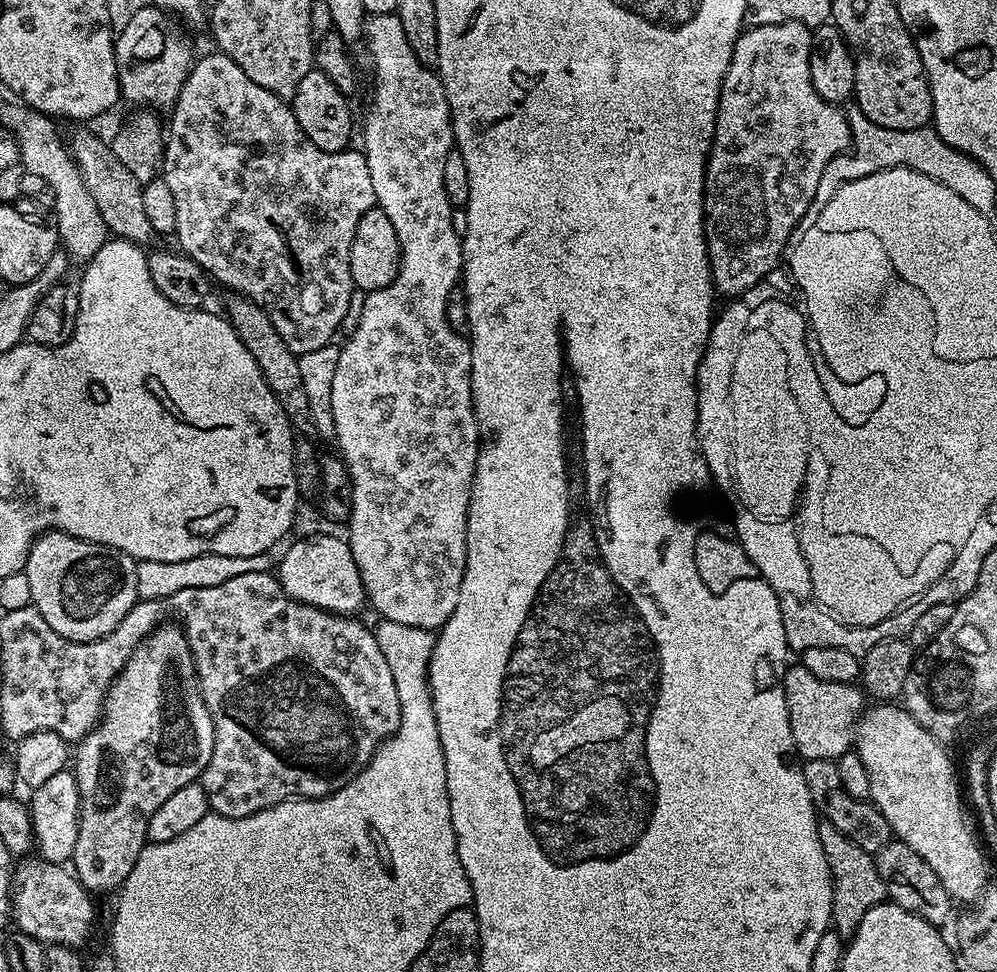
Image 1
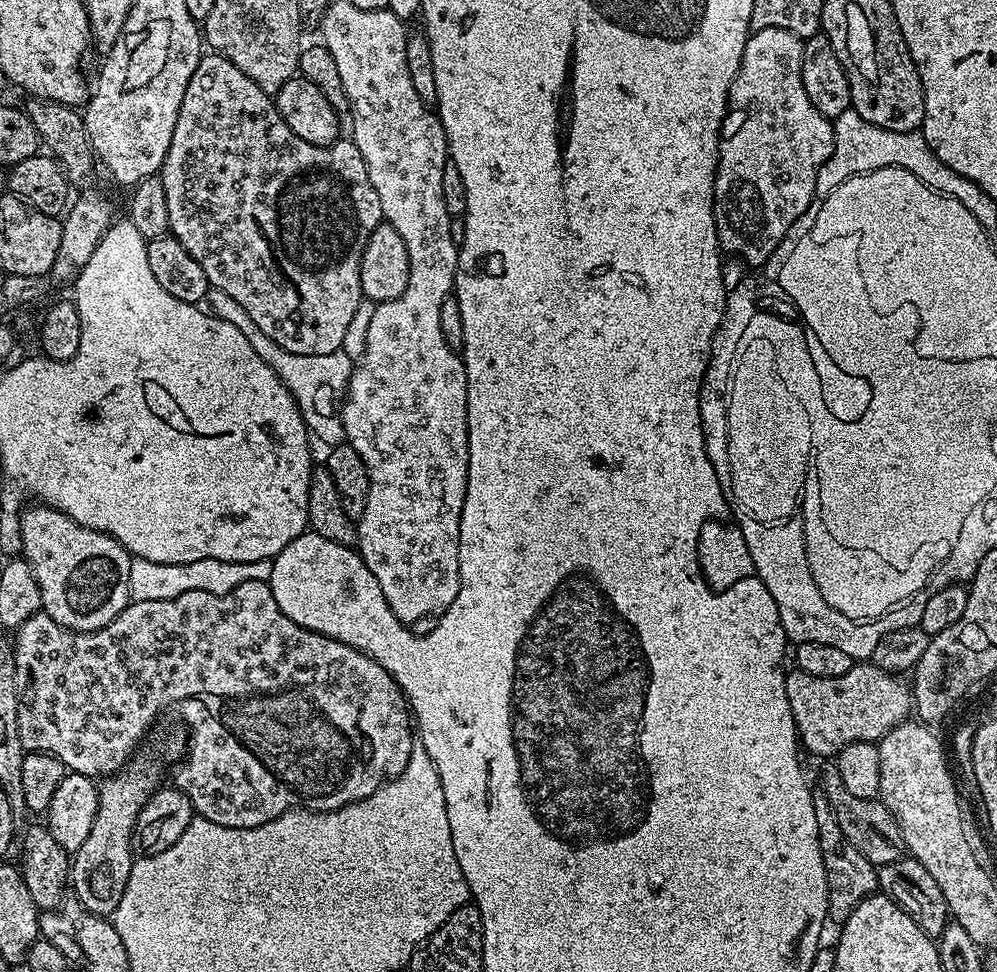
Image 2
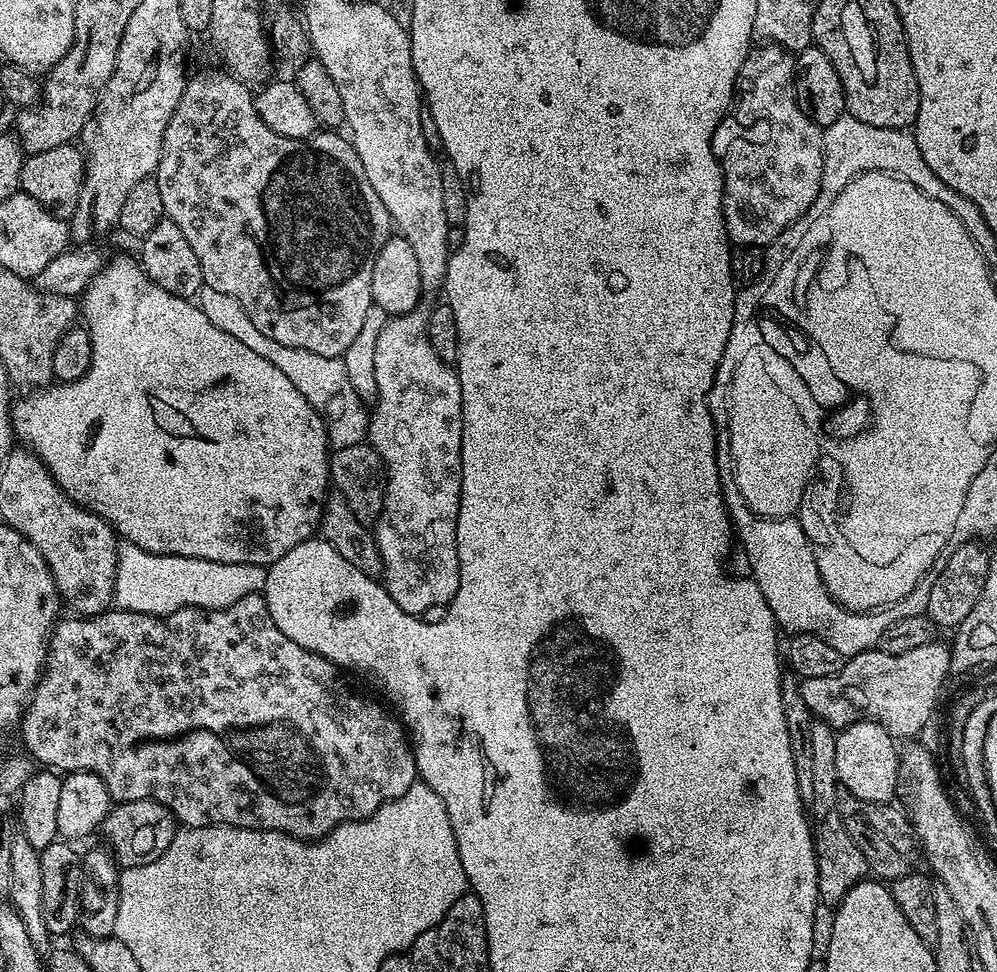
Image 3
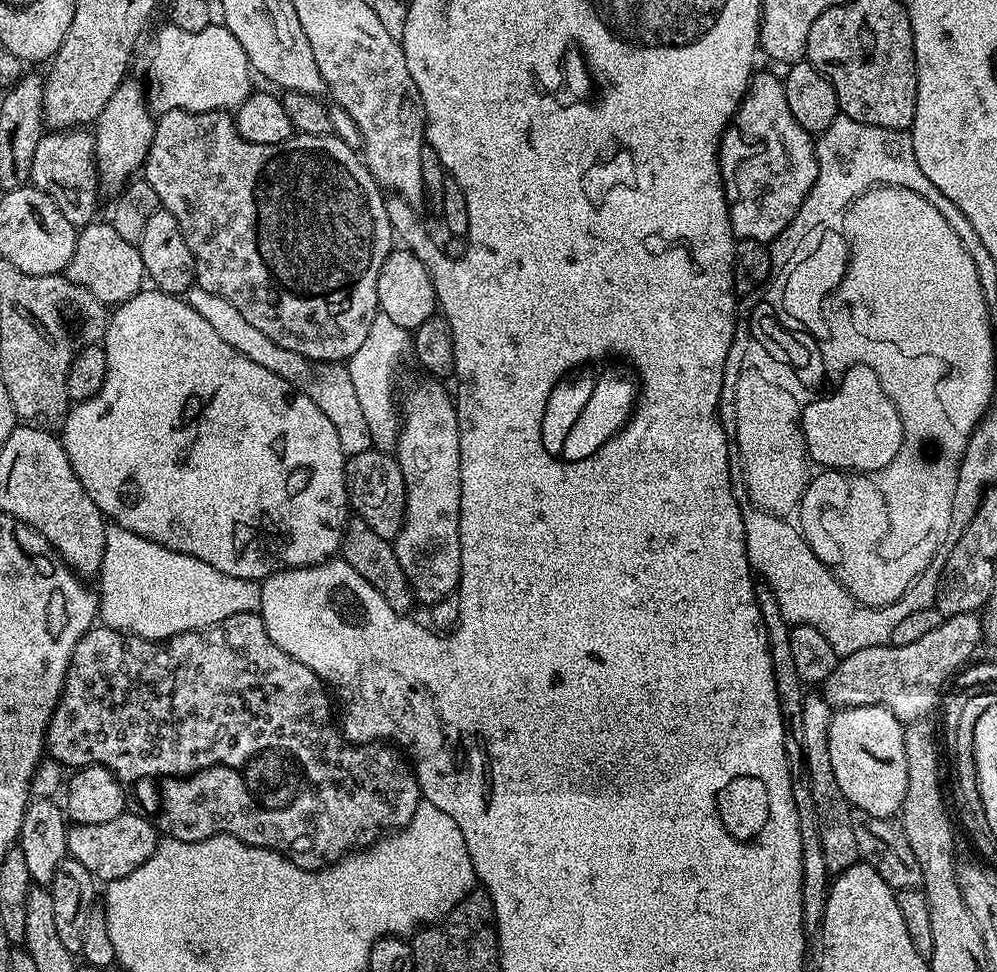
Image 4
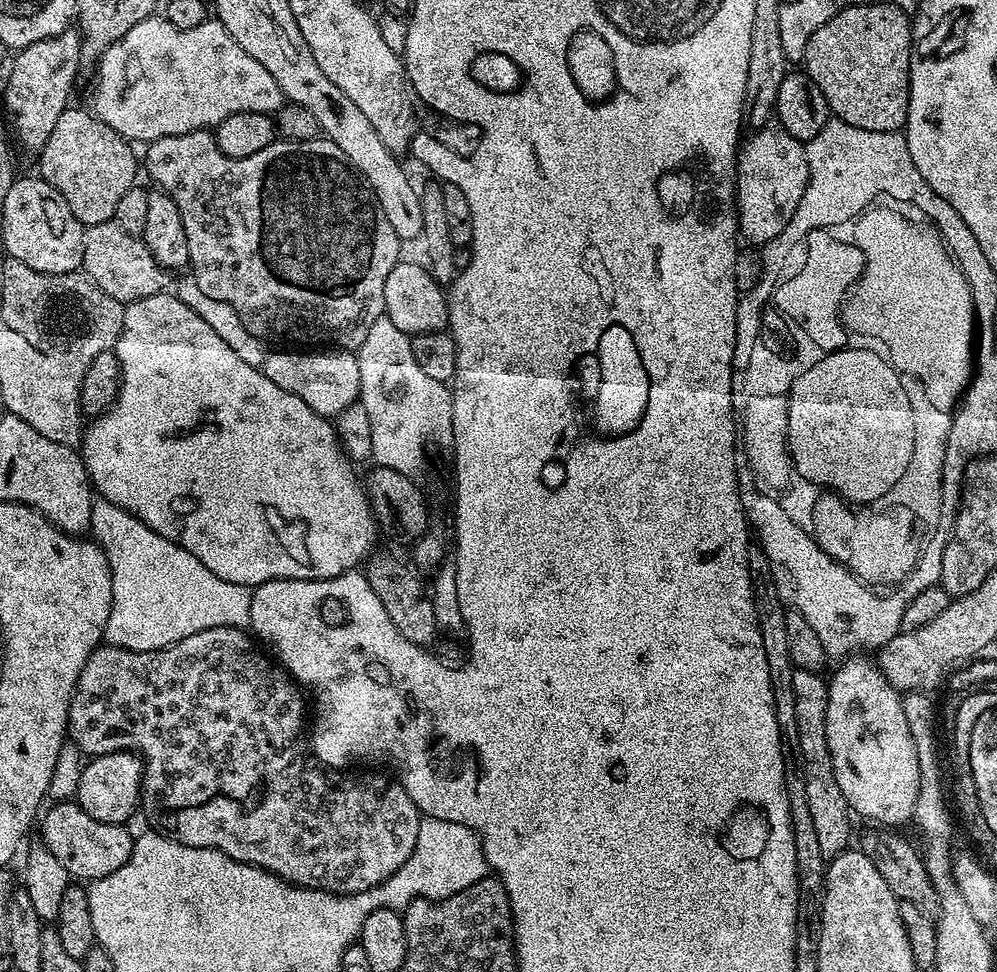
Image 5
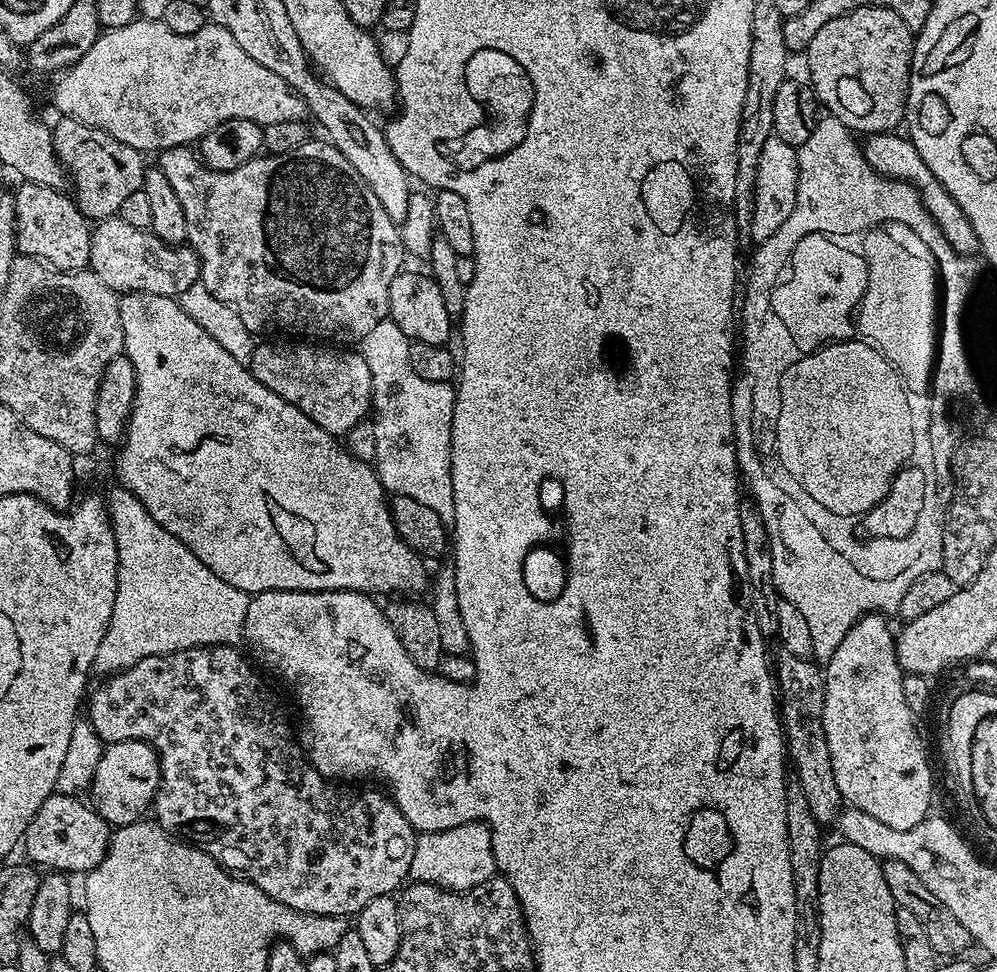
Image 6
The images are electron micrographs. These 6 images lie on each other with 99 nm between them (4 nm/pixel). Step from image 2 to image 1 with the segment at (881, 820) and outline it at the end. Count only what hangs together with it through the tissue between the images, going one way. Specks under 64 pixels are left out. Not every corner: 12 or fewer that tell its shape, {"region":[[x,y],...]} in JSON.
{"region":[[835,760],[803,765],[817,813],[873,854],[892,828],[846,794]]}

